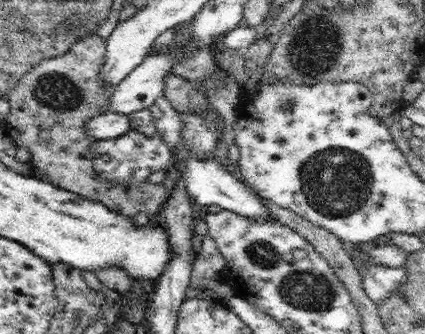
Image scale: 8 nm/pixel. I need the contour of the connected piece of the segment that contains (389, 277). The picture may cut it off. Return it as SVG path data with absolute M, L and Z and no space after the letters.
M345 243L346 249L352 255L354 263L358 263L360 275L363 279L363 288L369 298L375 303L383 301L397 287L405 285L407 272L402 267L380 267L379 264L371 263L366 255L360 251L357 244Z

